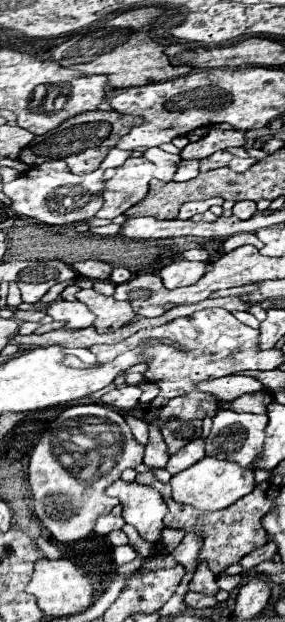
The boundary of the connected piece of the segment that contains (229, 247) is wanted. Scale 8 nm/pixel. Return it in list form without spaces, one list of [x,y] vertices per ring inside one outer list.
[[[239,233],[239,235],[233,235],[233,237],[225,239],[223,249],[225,249],[225,251],[233,251],[233,249],[237,249],[237,247],[245,245],[245,243],[249,243],[249,245],[257,247],[257,249],[261,249],[261,247],[263,247],[263,243],[257,239],[257,235],[255,235],[255,233]]]

